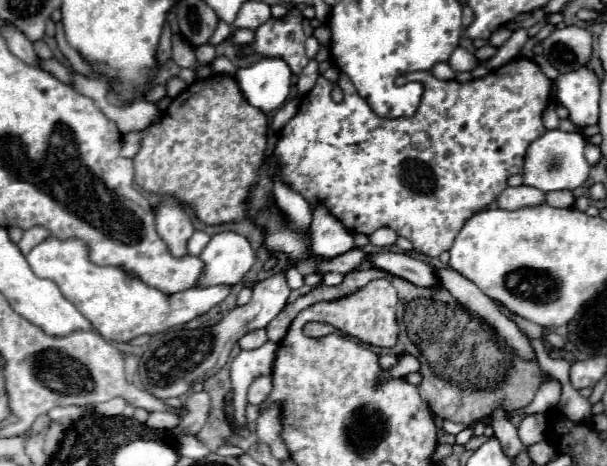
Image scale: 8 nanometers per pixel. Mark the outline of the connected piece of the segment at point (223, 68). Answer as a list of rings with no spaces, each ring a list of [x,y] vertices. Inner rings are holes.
[[[217,57],[211,64],[212,69],[217,74],[225,74],[234,76],[237,72],[237,68],[226,57]]]

